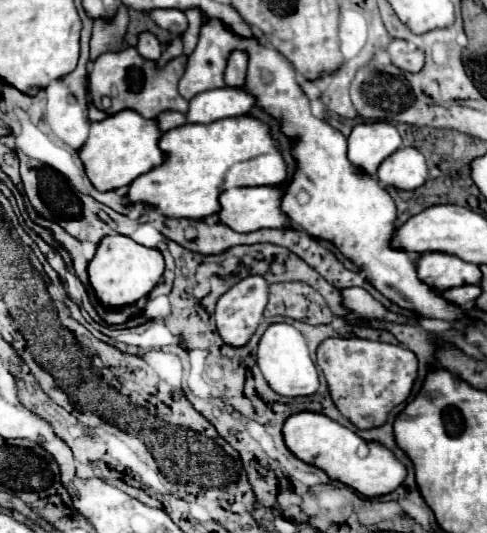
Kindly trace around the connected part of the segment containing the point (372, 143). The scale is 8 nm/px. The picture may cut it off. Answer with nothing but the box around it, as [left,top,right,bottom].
[347,122,401,176]

